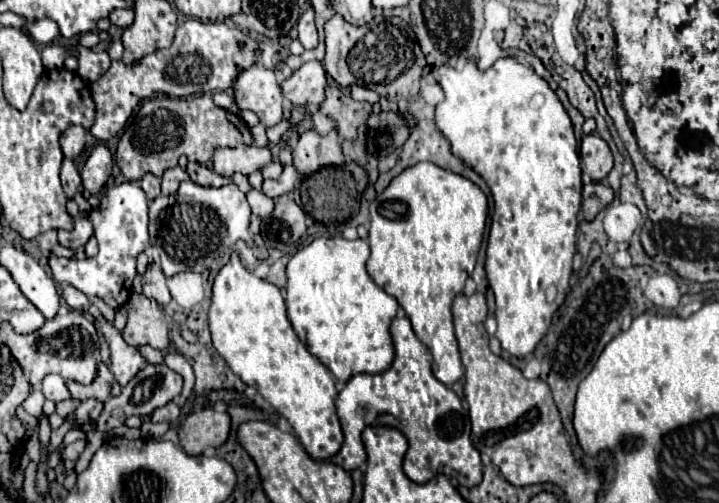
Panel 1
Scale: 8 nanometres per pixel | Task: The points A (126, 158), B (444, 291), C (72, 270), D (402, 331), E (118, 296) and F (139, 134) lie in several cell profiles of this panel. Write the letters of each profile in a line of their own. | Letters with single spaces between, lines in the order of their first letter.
A F
B
C E
D

